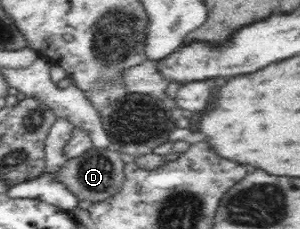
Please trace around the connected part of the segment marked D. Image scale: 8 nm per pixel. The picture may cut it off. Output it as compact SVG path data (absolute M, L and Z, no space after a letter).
M94 146L91 150L70 158L60 178L79 200L87 200L92 204L100 203L121 192L125 182L125 163L125 156L113 148Z

